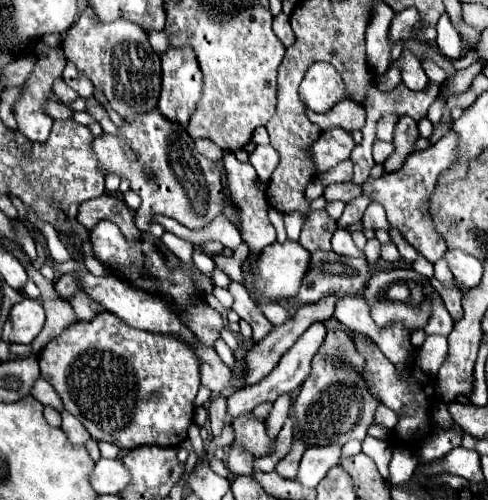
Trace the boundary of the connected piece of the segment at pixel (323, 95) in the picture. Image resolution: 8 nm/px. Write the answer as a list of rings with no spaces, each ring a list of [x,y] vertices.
[[[315,62],[299,86],[299,98],[313,112],[329,112],[337,102],[347,98],[347,92],[340,74],[331,64]]]

